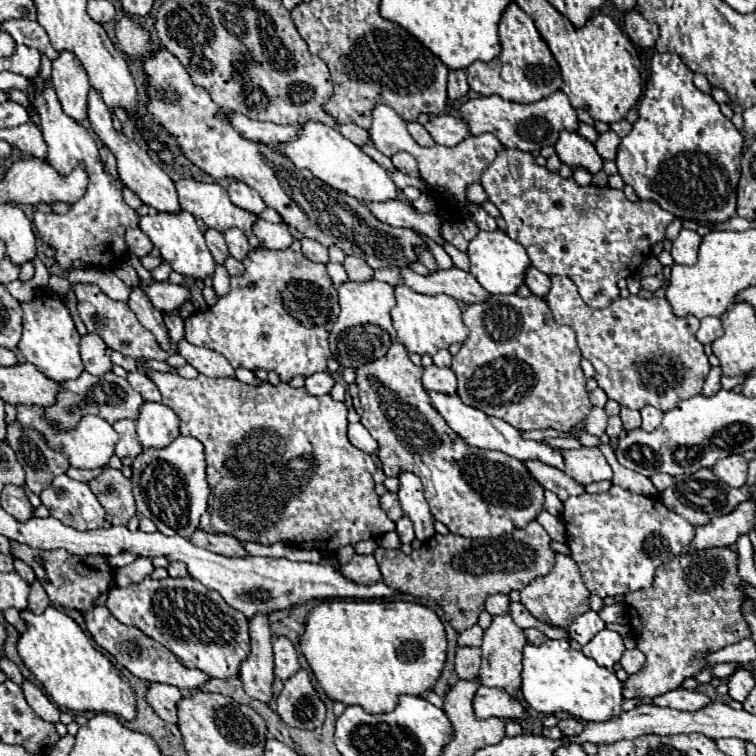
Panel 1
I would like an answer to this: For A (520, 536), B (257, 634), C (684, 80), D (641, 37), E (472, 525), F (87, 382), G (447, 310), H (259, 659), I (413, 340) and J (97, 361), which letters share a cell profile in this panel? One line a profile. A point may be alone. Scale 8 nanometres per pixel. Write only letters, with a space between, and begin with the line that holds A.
A
B H
C
D
E
F
G I
J

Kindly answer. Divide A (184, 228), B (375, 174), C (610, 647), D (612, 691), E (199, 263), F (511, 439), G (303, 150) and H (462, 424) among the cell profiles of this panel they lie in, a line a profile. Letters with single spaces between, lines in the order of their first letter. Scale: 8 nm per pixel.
A E
B G
C
D
F H

